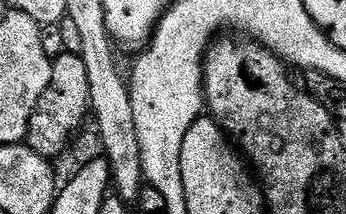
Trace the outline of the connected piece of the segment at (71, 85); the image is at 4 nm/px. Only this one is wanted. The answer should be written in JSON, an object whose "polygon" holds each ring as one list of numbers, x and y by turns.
{"polygon":[[63,53,53,59,51,68,51,84,43,96,39,96,39,104,31,116,31,124,27,128,25,142,39,156,50,160,57,157,69,146,69,141,76,136,90,117,89,81,87,80,87,64,83,64,80,54]]}

